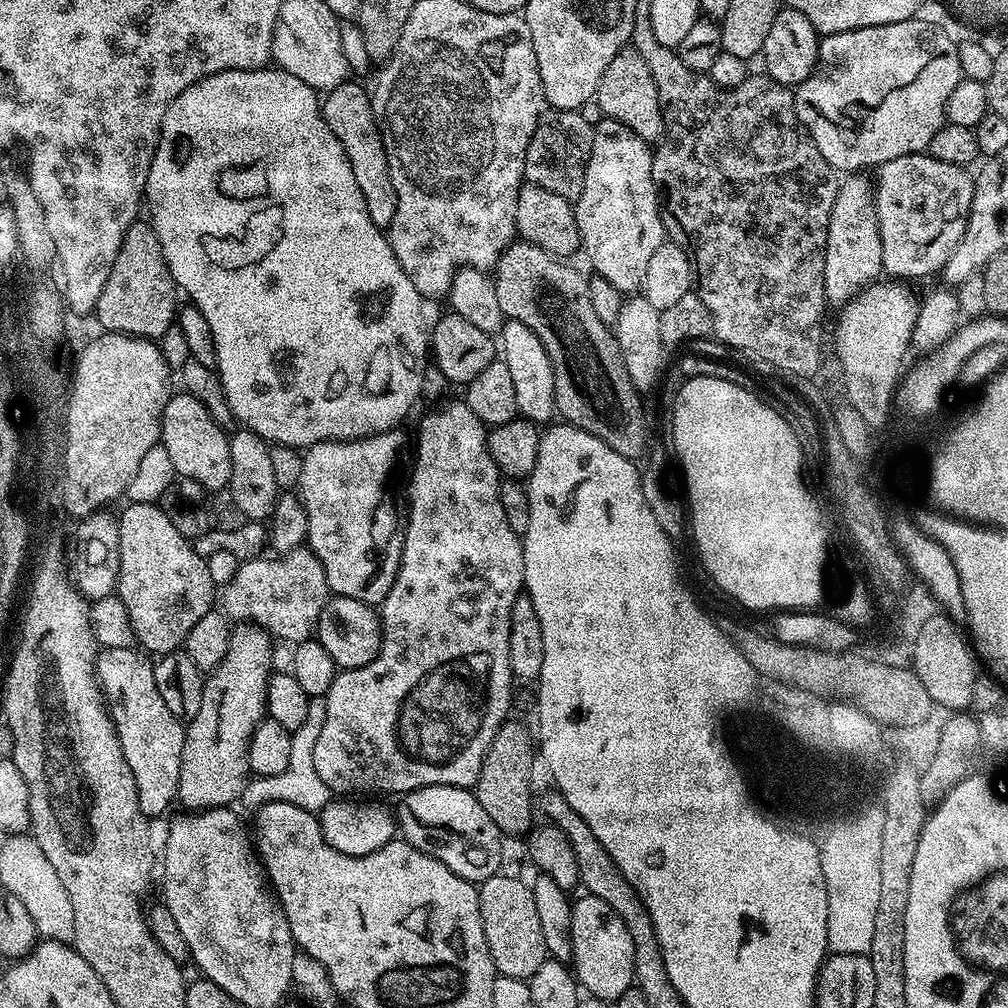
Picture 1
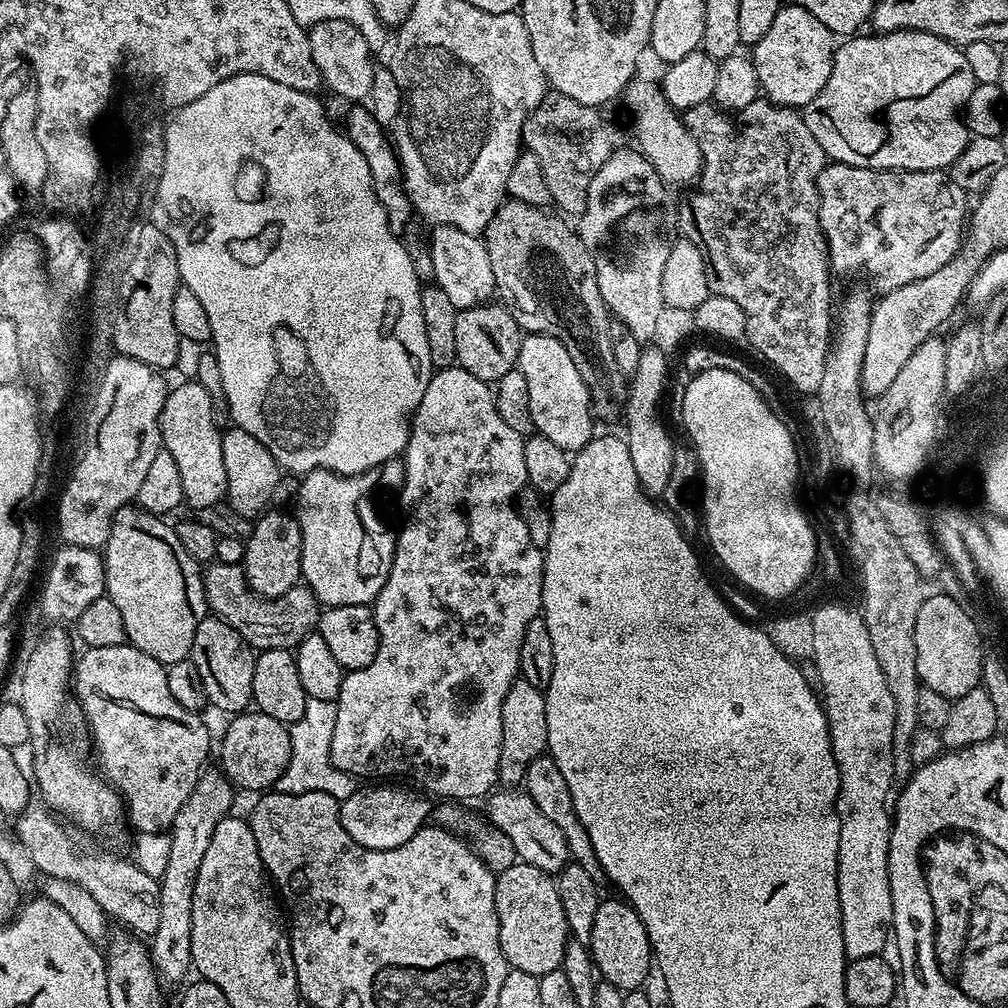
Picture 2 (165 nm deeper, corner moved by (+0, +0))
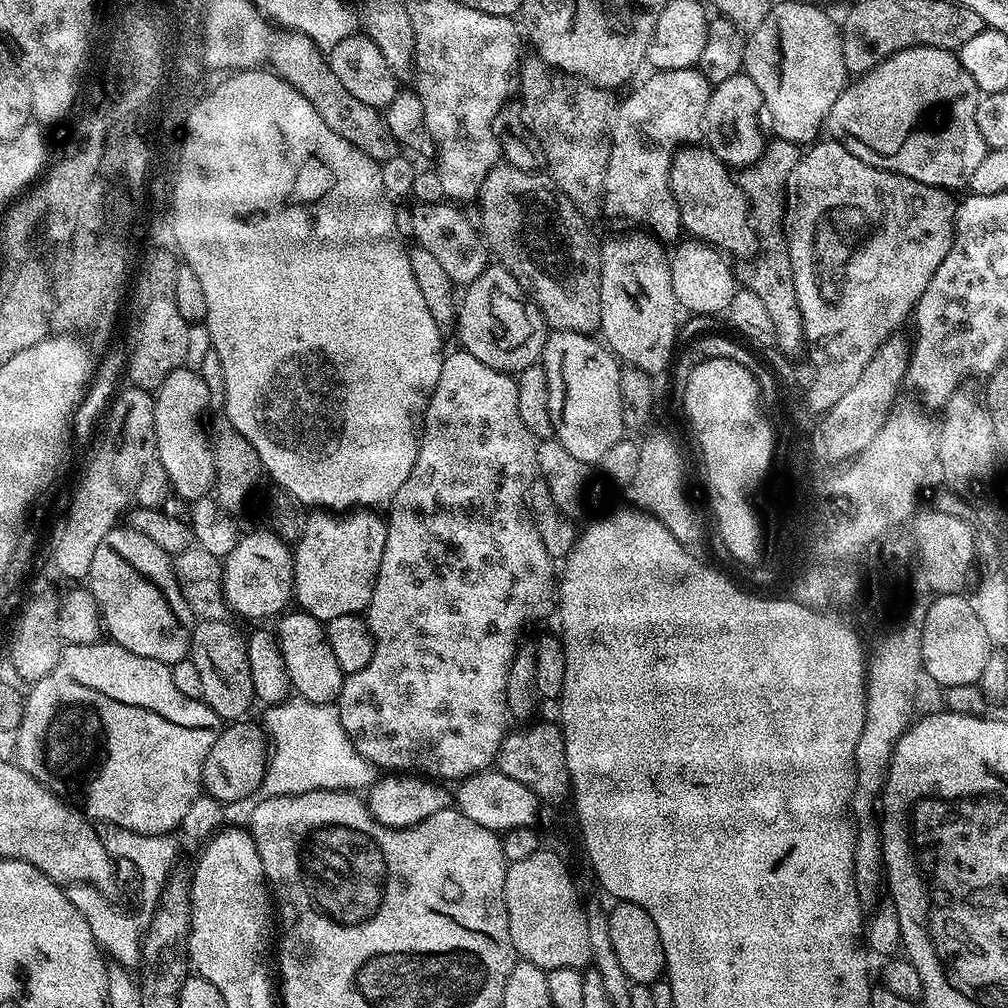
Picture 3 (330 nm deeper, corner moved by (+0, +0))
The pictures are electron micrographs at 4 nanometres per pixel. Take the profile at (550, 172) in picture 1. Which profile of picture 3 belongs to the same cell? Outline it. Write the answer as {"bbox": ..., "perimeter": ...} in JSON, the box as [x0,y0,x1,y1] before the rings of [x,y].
{"bbox":[518,54,618,222],"perimeter":[[[537,54],[523,57],[518,73],[518,98],[524,105],[527,131],[537,140],[553,184],[589,222],[602,212],[612,115],[618,103],[617,97],[612,96],[615,95],[609,89],[560,72]]]}

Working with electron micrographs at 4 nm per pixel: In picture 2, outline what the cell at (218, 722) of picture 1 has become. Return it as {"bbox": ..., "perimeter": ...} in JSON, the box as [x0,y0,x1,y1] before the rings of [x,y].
{"bbox":[150,770,234,985],"perimeter":[[[205,770],[201,772],[192,793],[174,814],[174,822],[170,829],[168,844],[166,840],[166,852],[168,857],[163,857],[162,871],[158,877],[160,885],[160,901],[158,902],[158,930],[150,938],[150,951],[152,953],[152,964],[156,967],[156,975],[160,977],[165,985],[176,984],[192,968],[192,943],[190,942],[190,926],[192,925],[192,890],[196,881],[198,866],[202,864],[202,857],[206,854],[206,846],[210,844],[210,838],[218,826],[229,815],[232,808],[232,795],[234,789],[232,783],[224,777],[219,770]]]}

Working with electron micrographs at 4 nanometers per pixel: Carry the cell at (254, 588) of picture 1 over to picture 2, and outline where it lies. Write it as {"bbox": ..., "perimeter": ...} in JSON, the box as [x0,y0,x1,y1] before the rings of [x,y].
{"bbox":[203,562,320,649],"perimeter":[[[212,562],[203,569],[203,573],[204,597],[209,613],[237,630],[239,636],[253,649],[293,649],[305,637],[311,635],[319,623],[320,605],[316,595],[307,585],[296,585],[276,599],[265,600],[259,598],[249,587],[240,564]]]}

